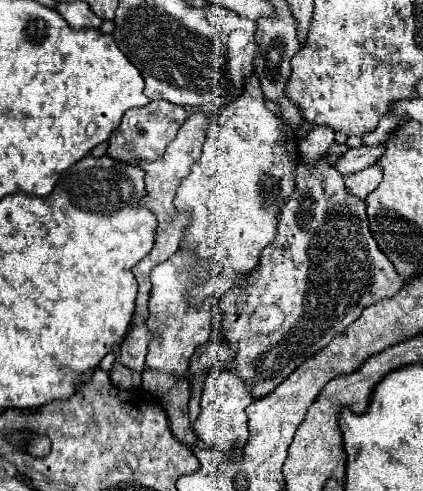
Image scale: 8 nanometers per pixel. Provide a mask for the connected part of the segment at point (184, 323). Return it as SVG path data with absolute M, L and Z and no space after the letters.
M178 250L174 256L170 256L166 262L158 264L152 274L152 292L150 292L150 318L148 318L148 330L152 332L152 340L148 344L146 354L146 366L154 368L164 374L178 376L180 380L186 376L190 354L202 344L208 342L212 332L212 308L218 304L218 298L210 298L202 304L202 308L194 308L186 302L184 292L190 286L190 280L186 280L186 268L192 266L196 260L194 256L186 256L182 250Z

